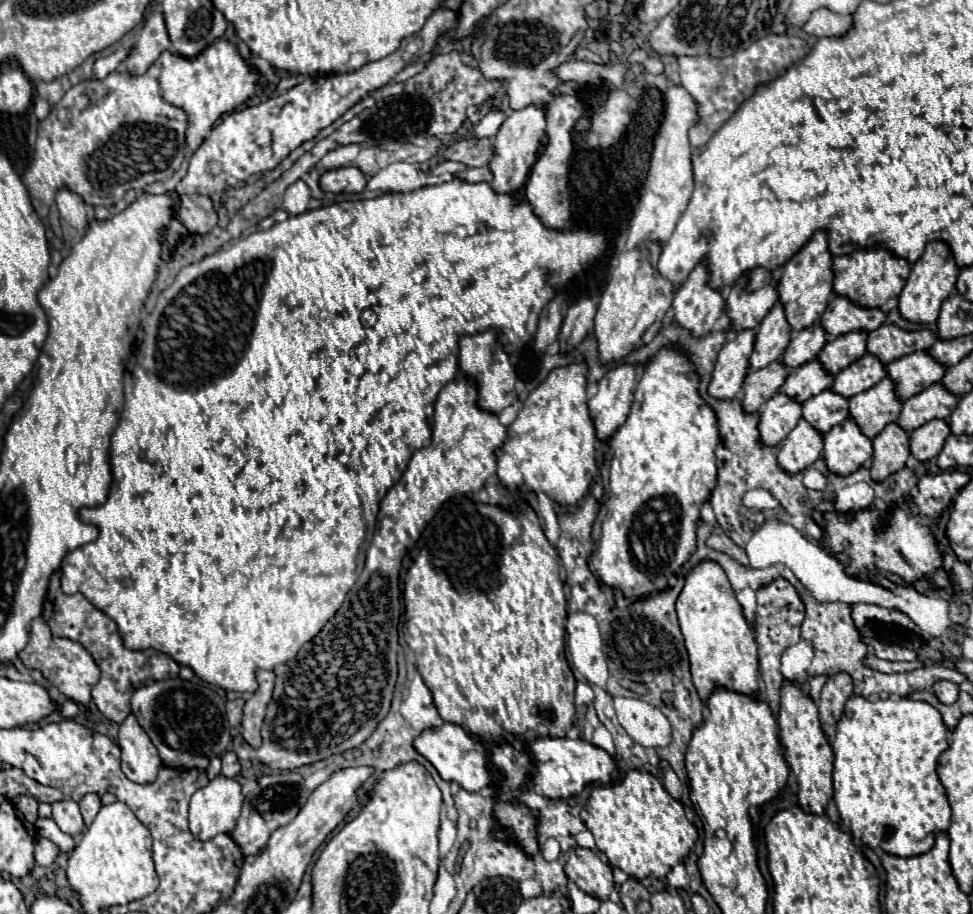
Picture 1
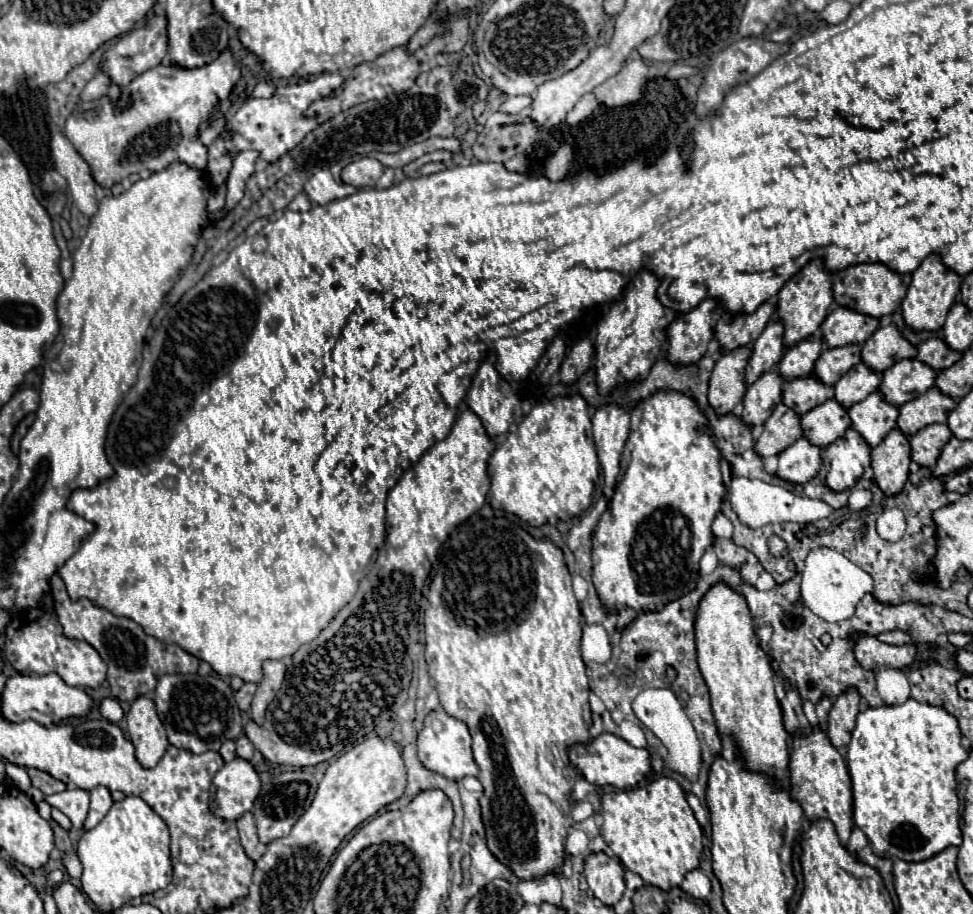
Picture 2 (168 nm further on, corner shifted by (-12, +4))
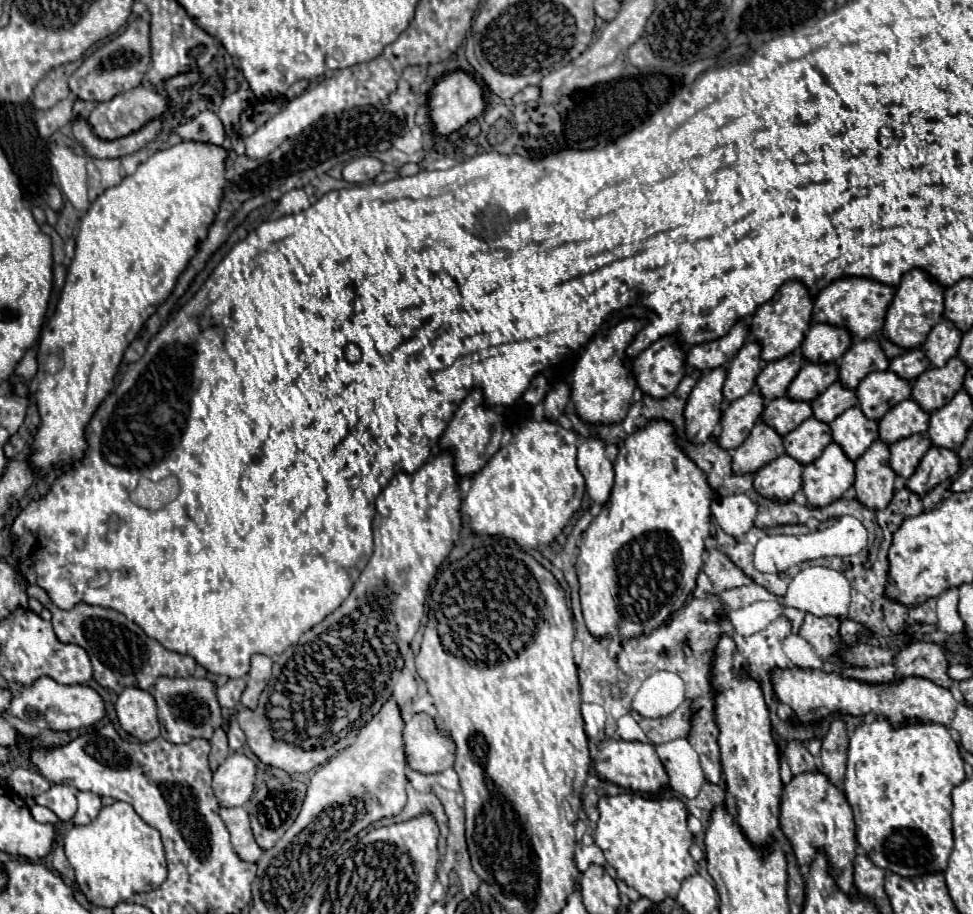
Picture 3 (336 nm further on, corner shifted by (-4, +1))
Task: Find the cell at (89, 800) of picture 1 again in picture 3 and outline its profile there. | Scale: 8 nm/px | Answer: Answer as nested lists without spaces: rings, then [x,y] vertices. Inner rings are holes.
[[[78,791],[76,797],[78,797],[78,811],[76,811],[76,815],[74,815],[72,821],[74,821],[74,825],[86,825],[100,811],[100,807],[102,807],[100,805],[100,797],[94,795],[94,793],[90,793],[90,791]]]

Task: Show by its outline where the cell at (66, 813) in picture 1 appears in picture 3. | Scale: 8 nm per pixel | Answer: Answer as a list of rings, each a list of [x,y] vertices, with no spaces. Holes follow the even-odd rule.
[[[52,785],[46,793],[30,799],[30,803],[52,809],[60,821],[70,821],[76,813],[76,793],[68,785]]]

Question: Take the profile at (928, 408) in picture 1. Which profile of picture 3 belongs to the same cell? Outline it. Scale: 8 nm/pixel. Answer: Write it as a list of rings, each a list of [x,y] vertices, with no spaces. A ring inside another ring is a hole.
[[[906,399],[894,405],[894,409],[890,409],[890,413],[882,417],[882,421],[878,421],[880,441],[884,441],[886,445],[892,445],[902,437],[910,437],[914,433],[926,433],[928,421],[930,421],[930,415],[922,411],[918,403],[914,403],[912,399]]]

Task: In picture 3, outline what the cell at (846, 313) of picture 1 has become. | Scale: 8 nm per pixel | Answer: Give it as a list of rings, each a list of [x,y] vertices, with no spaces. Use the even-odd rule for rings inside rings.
[[[816,323],[810,327],[802,341],[802,355],[810,363],[836,363],[852,343],[852,335],[846,329]]]

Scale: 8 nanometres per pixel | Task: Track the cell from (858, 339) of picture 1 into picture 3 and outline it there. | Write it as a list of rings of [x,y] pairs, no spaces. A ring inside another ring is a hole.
[[[806,363],[798,371],[794,381],[790,383],[786,397],[790,397],[792,401],[808,401],[810,403],[810,401],[814,401],[814,397],[818,397],[818,393],[824,393],[828,389],[828,385],[832,385],[836,379],[838,379],[836,365]]]

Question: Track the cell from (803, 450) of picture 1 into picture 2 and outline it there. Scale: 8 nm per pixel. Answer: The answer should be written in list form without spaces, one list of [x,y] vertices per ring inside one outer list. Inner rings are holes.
[[[800,436],[790,448],[780,452],[778,476],[792,484],[806,484],[820,472],[822,454],[820,446],[814,446],[806,436]]]

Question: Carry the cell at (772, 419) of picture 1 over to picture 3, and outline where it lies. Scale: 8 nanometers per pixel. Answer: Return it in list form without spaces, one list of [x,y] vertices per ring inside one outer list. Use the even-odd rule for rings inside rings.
[[[758,421],[748,439],[732,451],[732,471],[736,475],[754,475],[782,453],[782,437],[772,427]]]

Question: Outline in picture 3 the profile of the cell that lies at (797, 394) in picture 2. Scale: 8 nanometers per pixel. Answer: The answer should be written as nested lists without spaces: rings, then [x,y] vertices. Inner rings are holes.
[[[780,397],[766,403],[764,413],[762,413],[762,421],[770,425],[778,435],[786,435],[794,431],[808,417],[812,417],[810,403],[792,401],[788,397]]]

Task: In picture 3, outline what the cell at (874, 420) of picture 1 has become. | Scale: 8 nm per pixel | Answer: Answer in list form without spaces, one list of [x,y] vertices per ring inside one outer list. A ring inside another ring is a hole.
[[[850,407],[846,413],[830,423],[832,439],[842,447],[850,461],[856,461],[876,439],[878,423],[866,419],[858,407]]]

